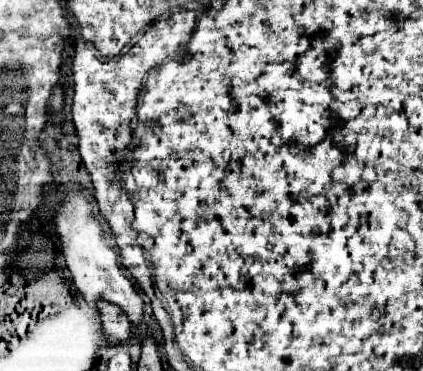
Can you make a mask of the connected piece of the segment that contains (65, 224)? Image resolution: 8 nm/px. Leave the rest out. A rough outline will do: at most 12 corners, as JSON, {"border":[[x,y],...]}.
{"border":[[66,192],[56,214],[72,282],[88,304],[126,312],[144,302],[118,266],[82,192]]}

